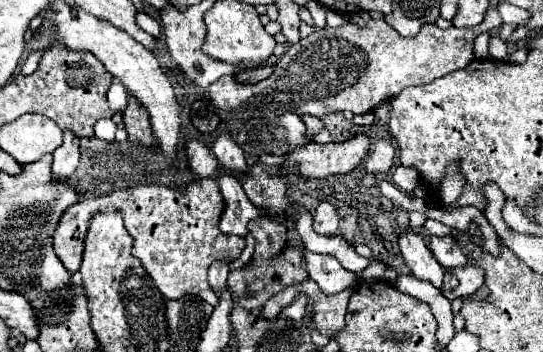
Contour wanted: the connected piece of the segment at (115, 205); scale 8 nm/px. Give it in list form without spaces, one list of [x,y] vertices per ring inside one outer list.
[[[202,179],[184,191],[164,185],[136,185],[130,189],[114,189],[102,197],[102,211],[120,209],[126,217],[126,229],[134,237],[134,255],[142,261],[148,275],[166,299],[182,295],[198,295],[210,305],[218,305],[218,297],[208,285],[208,267],[214,261],[234,261],[244,239],[218,231],[222,213],[222,195],[214,179]]]

